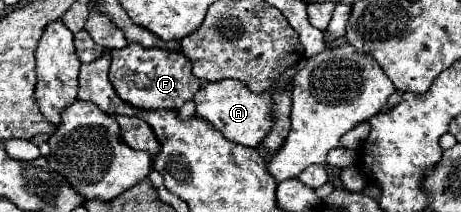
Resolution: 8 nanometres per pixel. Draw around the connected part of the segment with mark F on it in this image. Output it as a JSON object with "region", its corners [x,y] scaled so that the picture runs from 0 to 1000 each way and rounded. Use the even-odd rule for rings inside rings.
{"region":[[[297,203],[275,212],[267,231],[241,241],[241,325],[236,325],[236,382],[254,448],[306,514],[380,514],[406,486],[427,420],[436,410],[436,382],[414,344],[414,288],[393,241],[362,241],[362,231],[315,231]]]}

